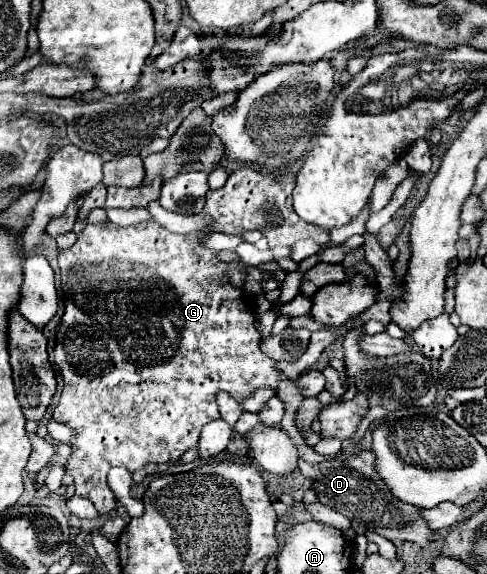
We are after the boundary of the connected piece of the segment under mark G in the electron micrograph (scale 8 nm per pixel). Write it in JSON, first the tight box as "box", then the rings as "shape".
{"box":[53,221,287,515],"shape":[[[145,221],[131,227],[117,227],[113,223],[105,225],[87,225],[73,247],[59,251],[59,267],[61,267],[61,289],[65,299],[65,315],[57,327],[57,345],[55,345],[55,363],[63,377],[63,393],[61,401],[53,411],[53,419],[59,423],[69,425],[75,431],[75,437],[71,441],[73,453],[69,461],[65,463],[65,471],[73,475],[75,495],[89,499],[101,515],[109,515],[117,509],[117,499],[113,491],[107,485],[107,473],[111,467],[125,467],[127,471],[141,469],[145,463],[175,463],[181,459],[181,455],[199,443],[201,427],[219,419],[219,407],[215,401],[215,395],[219,391],[227,391],[233,399],[243,401],[249,397],[255,389],[271,385],[277,387],[281,379],[287,379],[283,373],[275,371],[275,361],[263,355],[259,349],[261,335],[255,329],[255,311],[245,301],[243,291],[233,287],[229,279],[223,275],[225,269],[231,265],[217,261],[215,251],[201,245],[201,239],[205,235],[177,235],[167,229],[163,229],[155,221]]]}

